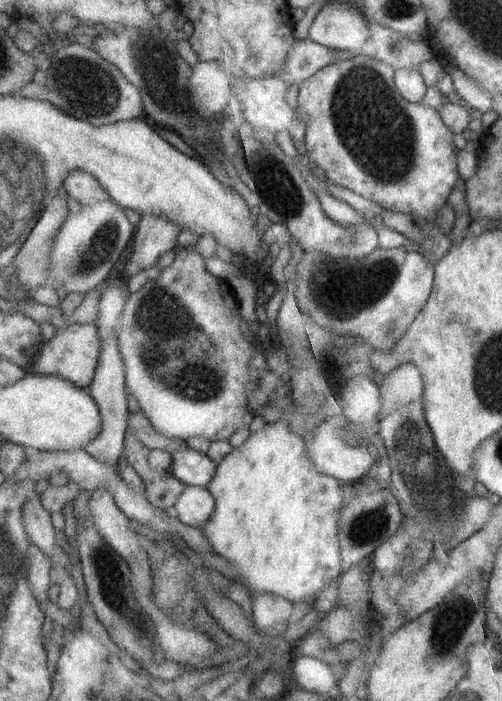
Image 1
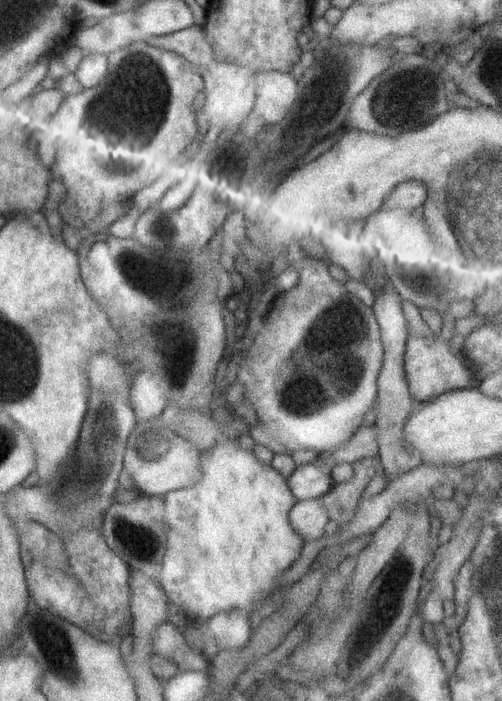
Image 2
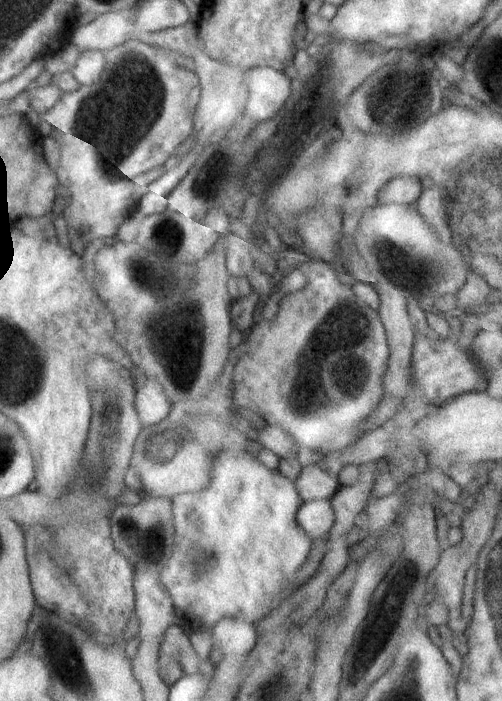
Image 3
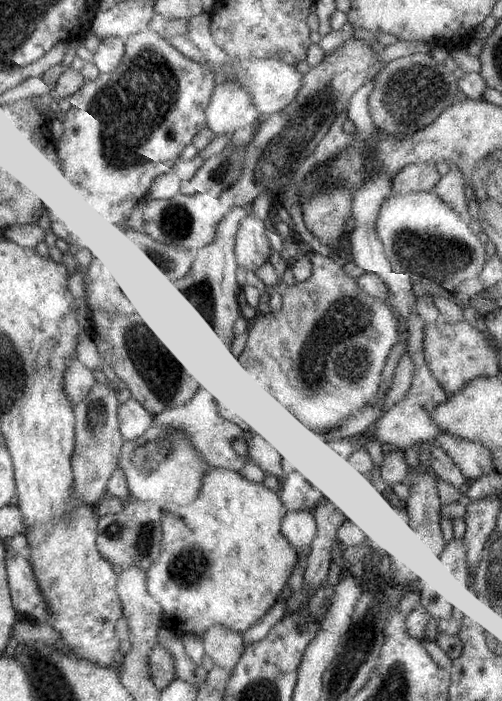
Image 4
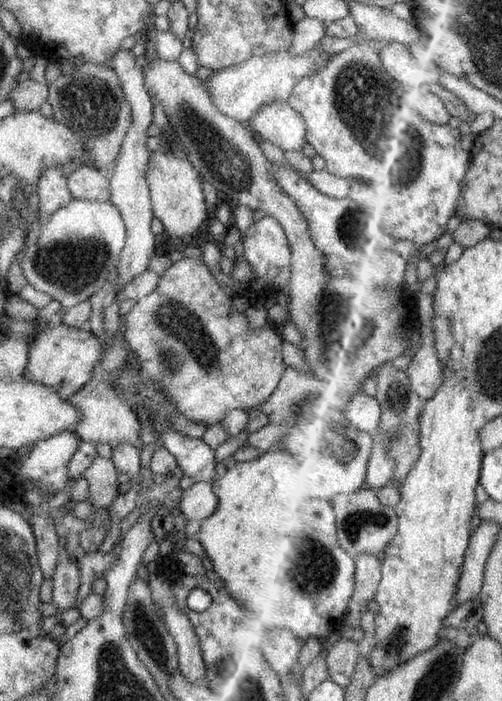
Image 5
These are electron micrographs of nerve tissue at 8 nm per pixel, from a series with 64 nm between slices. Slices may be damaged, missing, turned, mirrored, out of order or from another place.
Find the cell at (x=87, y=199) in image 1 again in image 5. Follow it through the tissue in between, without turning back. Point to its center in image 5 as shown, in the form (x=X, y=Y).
(x=88, y=183)

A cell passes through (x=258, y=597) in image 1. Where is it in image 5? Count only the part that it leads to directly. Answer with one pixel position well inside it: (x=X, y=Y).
(x=281, y=647)

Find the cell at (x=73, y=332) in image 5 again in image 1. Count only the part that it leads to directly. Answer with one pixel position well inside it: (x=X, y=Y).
(x=75, y=353)

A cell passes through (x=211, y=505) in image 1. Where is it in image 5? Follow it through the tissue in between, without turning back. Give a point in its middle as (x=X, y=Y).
(x=198, y=502)

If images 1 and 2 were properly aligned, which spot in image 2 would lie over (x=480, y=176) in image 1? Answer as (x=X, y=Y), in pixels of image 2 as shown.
(x=32, y=166)

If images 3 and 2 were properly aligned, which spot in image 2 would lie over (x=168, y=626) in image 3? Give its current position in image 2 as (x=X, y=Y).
(x=162, y=623)

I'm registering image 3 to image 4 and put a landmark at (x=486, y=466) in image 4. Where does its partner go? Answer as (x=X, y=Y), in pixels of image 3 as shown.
(x=480, y=478)

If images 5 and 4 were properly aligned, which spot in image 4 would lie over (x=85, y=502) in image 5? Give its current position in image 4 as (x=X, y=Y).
(x=436, y=504)

